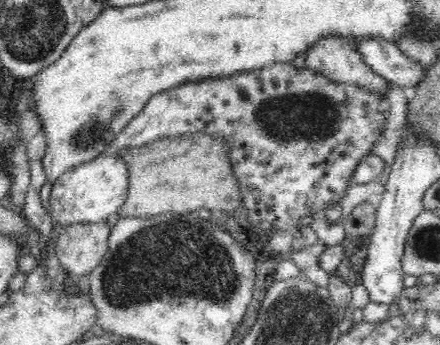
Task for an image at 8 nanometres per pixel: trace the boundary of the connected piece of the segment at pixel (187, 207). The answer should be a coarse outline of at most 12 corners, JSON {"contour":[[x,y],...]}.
{"contour":[[197,132],[115,151],[117,215],[241,207],[221,138]]}

